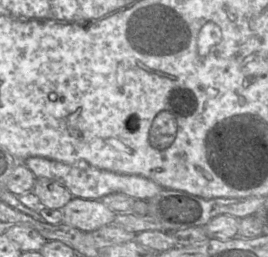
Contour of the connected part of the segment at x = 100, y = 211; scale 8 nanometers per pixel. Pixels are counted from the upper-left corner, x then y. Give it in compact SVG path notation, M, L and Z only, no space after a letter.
M72 198L62 211L62 224L92 232L113 223L116 213L100 200Z

